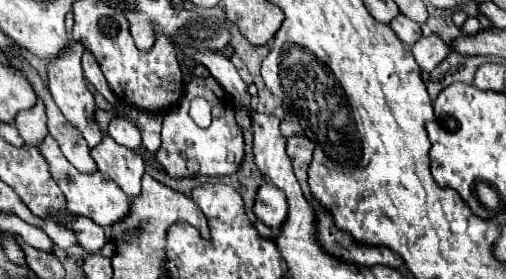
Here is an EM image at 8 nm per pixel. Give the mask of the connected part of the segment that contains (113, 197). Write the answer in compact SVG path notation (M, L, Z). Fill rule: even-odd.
M48 135L44 137L44 141L38 145L42 157L48 161L50 167L50 175L56 181L56 185L62 189L62 193L66 195L68 201L68 211L74 215L84 215L88 219L92 219L94 223L102 225L102 227L110 227L112 223L120 221L126 213L128 213L128 197L126 193L122 193L118 189L118 185L104 173L94 171L94 173L80 173L72 163L68 163L68 159L60 153L56 141Z

